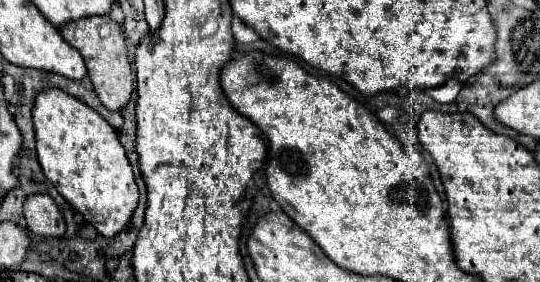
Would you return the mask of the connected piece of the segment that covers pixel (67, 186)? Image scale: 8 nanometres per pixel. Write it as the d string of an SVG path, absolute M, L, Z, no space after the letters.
M55 88L37 94L31 114L37 160L47 180L99 234L111 238L121 232L139 202L139 190L117 132L91 106Z

